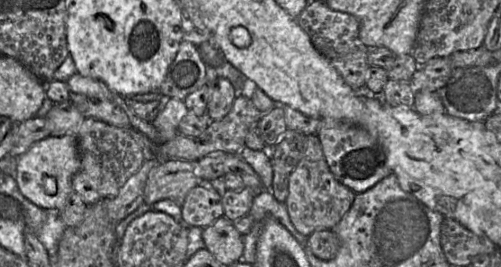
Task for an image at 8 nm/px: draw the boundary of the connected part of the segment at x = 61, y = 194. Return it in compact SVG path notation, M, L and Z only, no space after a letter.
M76 135L49 136L36 142L18 157L16 182L22 195L33 204L48 211L59 212L74 191L72 179L81 170Z

